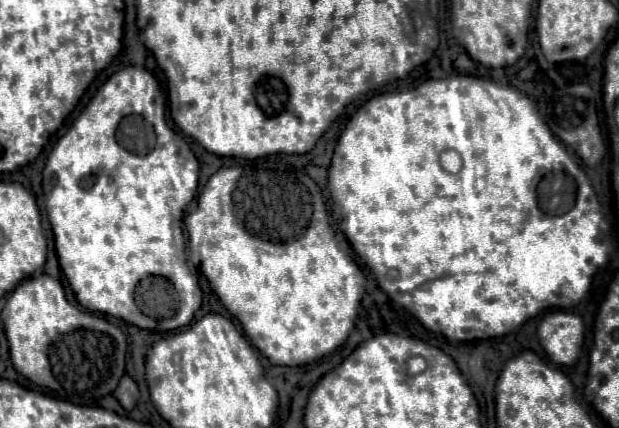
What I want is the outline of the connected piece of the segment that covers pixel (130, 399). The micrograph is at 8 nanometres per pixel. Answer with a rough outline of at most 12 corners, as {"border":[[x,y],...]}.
{"border":[[124,375],[114,391],[126,411],[134,407],[138,387]]}

